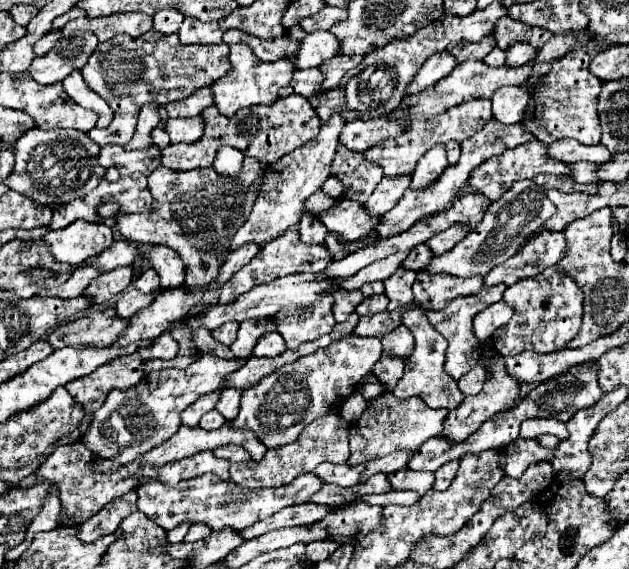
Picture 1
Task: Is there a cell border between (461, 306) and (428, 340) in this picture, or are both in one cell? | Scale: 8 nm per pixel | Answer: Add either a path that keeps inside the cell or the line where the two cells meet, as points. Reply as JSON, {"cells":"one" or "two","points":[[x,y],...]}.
{"cells":"two","points":[[425,311],[431,328],[434,328],[435,332],[440,333],[447,341],[448,348],[445,354],[444,369],[457,382]]}

